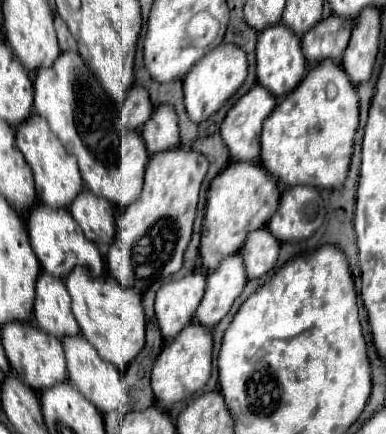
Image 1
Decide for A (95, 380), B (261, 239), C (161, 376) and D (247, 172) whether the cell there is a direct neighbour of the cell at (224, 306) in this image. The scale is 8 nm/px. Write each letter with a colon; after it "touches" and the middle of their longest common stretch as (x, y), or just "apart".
A: apart
B: touches (244, 265)
C: touches (202, 326)
D: touches (221, 262)

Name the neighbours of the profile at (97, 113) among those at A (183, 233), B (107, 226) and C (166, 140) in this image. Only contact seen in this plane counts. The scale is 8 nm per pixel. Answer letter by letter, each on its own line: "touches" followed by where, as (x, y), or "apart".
A: touches (142, 185)
B: touches (101, 197)
C: touches (144, 143)

